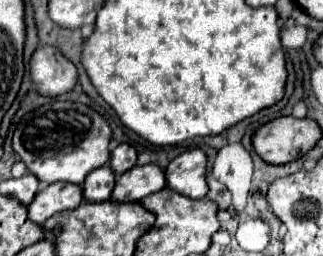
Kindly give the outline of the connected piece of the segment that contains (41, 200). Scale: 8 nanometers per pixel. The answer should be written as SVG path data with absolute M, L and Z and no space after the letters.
M54 182L44 186L32 204L28 206L28 216L36 224L44 224L50 216L62 210L74 210L82 204L82 186L70 182Z

